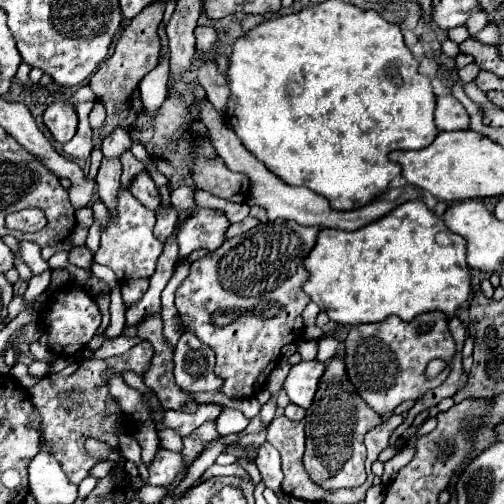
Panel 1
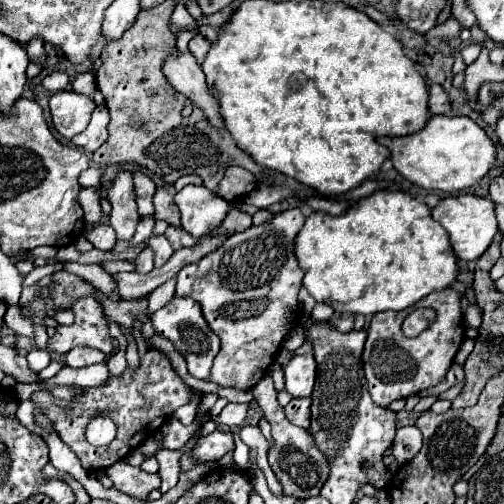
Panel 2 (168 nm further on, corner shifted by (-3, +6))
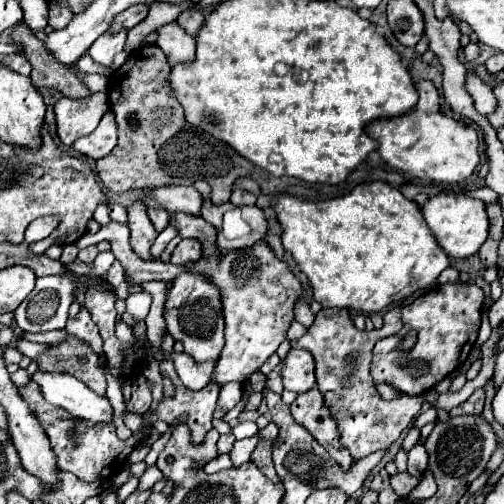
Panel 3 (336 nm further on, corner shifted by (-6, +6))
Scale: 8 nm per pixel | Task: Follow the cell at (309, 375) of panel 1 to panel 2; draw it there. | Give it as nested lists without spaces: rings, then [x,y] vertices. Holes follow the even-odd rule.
[[[303,354],[293,356],[293,360],[283,368],[285,372],[285,388],[295,398],[309,398],[315,384],[315,356]]]

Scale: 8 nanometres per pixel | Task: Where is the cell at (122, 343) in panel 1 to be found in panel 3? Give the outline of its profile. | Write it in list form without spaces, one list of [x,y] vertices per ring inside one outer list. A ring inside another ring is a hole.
[[[184,272],[180,278],[174,278],[172,290],[166,302],[166,326],[174,340],[184,344],[186,354],[196,362],[216,360],[224,348],[224,318],[222,318],[222,298],[218,286],[198,278],[198,274]]]

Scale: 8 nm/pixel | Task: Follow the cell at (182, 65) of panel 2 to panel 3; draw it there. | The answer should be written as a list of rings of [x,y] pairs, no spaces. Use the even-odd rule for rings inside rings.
[[[170,22],[166,26],[160,26],[156,30],[156,34],[158,34],[156,46],[168,56],[172,66],[194,58],[196,42],[190,34],[186,34],[186,30],[182,30],[182,26],[178,26],[178,22]]]

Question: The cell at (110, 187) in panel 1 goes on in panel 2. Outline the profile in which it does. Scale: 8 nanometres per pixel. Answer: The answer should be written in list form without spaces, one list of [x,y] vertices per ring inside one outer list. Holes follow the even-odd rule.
[[[127,170],[117,172],[117,178],[109,186],[107,200],[113,206],[109,224],[115,228],[117,238],[129,240],[135,234],[135,226],[139,222],[139,212],[137,212],[137,204],[135,204],[135,194],[133,194],[133,180]]]

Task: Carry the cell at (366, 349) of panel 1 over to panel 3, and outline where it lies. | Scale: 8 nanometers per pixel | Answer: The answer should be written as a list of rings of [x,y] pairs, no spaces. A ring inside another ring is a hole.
[[[444,284],[438,286],[438,290],[432,290],[416,298],[410,306],[404,306],[402,308],[404,328],[398,334],[380,340],[374,346],[372,358],[374,382],[386,382],[408,396],[420,396],[432,390],[442,378],[446,378],[450,372],[454,372],[466,362],[478,338],[482,302],[484,292],[476,284]],[[410,330],[418,332],[418,342],[412,348],[412,352],[404,354],[398,350],[398,342]]]

